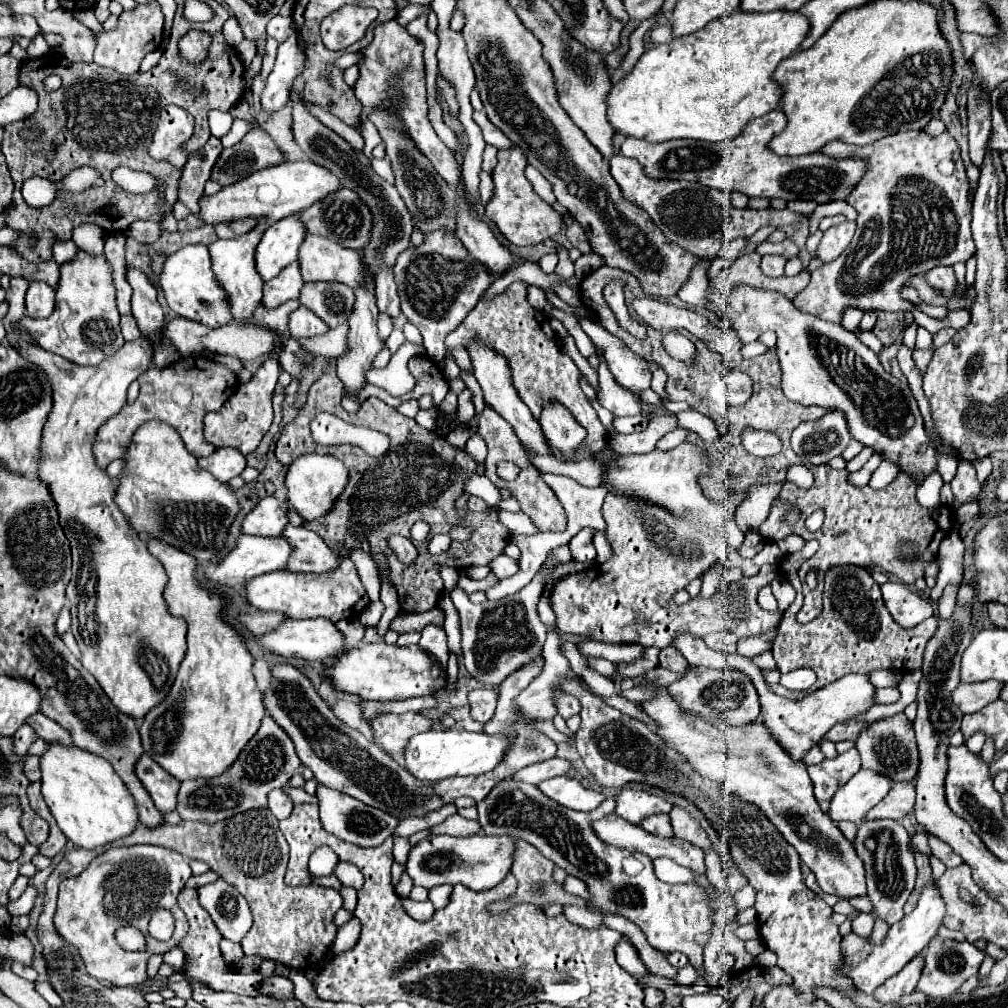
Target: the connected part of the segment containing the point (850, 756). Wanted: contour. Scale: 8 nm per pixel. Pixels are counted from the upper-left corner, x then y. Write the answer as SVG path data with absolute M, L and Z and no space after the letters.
M853 747L845 753L841 753L835 759L825 759L819 765L807 767L809 777L815 785L815 799L819 803L831 801L833 793L845 785L847 779L851 779L861 769L859 751Z

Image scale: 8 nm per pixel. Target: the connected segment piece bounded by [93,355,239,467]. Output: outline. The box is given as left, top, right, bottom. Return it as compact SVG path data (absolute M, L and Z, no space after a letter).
M203 355L199 357L181 357L179 361L175 361L171 367L163 367L163 369L147 369L147 373L139 375L139 383L141 383L141 391L139 397L135 399L133 405L123 405L123 409L111 417L97 433L97 441L95 441L95 459L99 463L99 467L107 467L113 459L121 459L129 447L129 443L133 441L135 431L147 423L147 421L163 421L167 425L173 425L179 435L183 437L187 449L195 455L195 457L209 457L217 447L207 443L203 437L203 417L207 413L219 411L223 407L223 403L235 393L235 389L239 387L237 375L227 369L225 365L207 359Z

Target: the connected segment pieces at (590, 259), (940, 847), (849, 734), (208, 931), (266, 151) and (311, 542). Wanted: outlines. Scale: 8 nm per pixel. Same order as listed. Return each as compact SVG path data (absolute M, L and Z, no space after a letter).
M587 253L587 255L581 255L575 265L575 277L579 281L583 281L591 271L595 271L599 265L603 265L603 257L599 257L597 253Z
M929 835L929 847L937 859L941 859L947 867L957 867L963 863L963 859L943 841L939 841L935 835Z
M847 721L847 723L837 723L825 737L827 741L841 741L841 739L847 739L847 741L857 741L857 735L861 729L869 727L869 723L861 723L861 721Z
M181 889L179 893L179 907L185 911L187 919L189 919L189 933L185 935L185 939L179 943L179 947L185 951L185 957L187 957L187 975L191 979L195 979L197 983L205 983L207 987L215 989L215 991L231 991L231 993L239 993L239 995L259 995L257 993L257 987L259 987L259 981L265 979L259 971L257 973L247 973L247 975L241 975L237 971L231 971L231 967L225 965L223 957L221 957L220 941L221 933L215 929L209 913L199 905L199 899L197 899L197 889Z
M259 125L250 130L237 145L227 147L221 151L219 159L215 161L213 169L211 169L211 181L217 181L221 187L233 185L235 181L243 181L245 177L249 177L251 173L265 169L267 165L277 165L281 163L281 151L272 140L270 135Z
M287 525L283 535L295 547L295 553L291 555L291 559L285 567L287 571L327 573L331 569L337 569L339 561L343 561L343 557L337 555L335 549L331 549L317 533L309 531L305 527Z

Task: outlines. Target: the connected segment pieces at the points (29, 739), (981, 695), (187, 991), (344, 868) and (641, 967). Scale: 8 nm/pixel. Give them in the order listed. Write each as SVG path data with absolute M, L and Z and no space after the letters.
M25 723L25 725L21 725L21 727L17 729L17 733L13 735L13 739L15 739L15 749L17 749L15 753L21 755L21 757L25 757L27 751L29 751L29 747L31 747L31 743L37 739L37 735L35 735L35 731L31 731L29 725Z
M963 681L957 685L955 693L951 693L951 701L963 711L963 713L975 713L983 709L987 703L995 701L1001 691L999 681L979 681L979 685L963 685Z
M187 981L171 983L171 985L169 985L169 989L171 989L171 991L175 991L175 997L179 997L179 999L185 999L185 1001L189 1001L189 999L191 999L191 985L189 985Z
M339 861L339 863L337 863L335 875L337 875L337 879L339 879L343 885L351 885L351 887L355 887L355 889L361 889L361 885L363 885L361 875L359 875L359 871L355 869L355 865L351 865L351 863L347 863L347 861Z
M627 935L621 937L621 941L615 945L615 953L617 953L617 963L627 971L631 973L637 981L643 981L645 977L649 977L649 969L647 965L641 961L635 945L629 941Z

